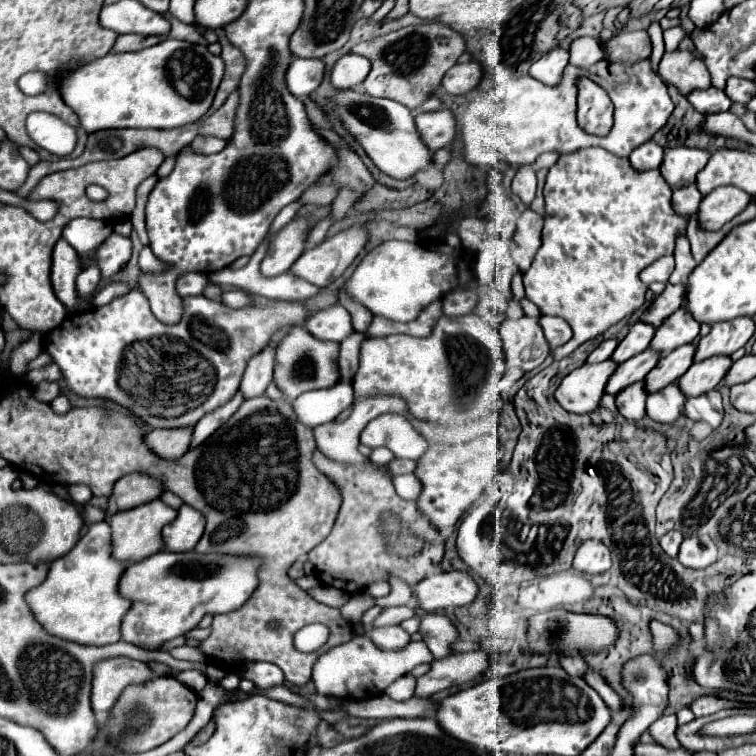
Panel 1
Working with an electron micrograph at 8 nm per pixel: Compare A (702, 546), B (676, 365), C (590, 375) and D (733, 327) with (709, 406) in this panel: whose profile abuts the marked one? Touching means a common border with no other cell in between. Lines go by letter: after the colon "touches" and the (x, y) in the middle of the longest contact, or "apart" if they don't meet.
A: apart
B: apart
C: apart
D: apart

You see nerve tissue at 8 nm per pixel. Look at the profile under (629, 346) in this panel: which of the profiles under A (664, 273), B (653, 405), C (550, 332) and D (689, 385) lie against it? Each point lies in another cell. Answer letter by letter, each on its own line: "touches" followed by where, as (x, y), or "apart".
A: apart
B: apart
C: apart
D: apart

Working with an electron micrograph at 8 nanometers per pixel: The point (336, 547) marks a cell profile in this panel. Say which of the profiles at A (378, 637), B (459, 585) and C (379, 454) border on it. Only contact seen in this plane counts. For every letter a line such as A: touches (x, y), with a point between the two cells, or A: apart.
A: apart
B: touches (419, 580)
C: touches (377, 464)

